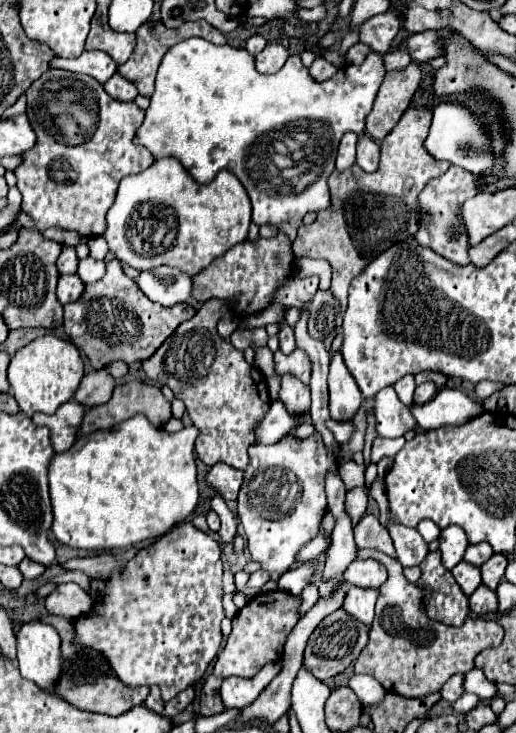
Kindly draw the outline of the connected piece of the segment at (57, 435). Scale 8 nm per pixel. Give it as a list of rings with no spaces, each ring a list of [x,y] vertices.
[[[67,402],[63,404],[55,414],[33,414],[33,424],[35,426],[47,426],[51,432],[51,446],[55,452],[65,452],[73,446],[75,442],[75,432],[83,420],[85,406],[77,402]]]

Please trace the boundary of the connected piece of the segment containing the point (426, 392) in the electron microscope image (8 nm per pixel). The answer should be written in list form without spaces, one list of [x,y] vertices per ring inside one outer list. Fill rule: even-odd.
[[[425,382],[425,384],[417,386],[417,390],[415,390],[415,404],[425,404],[425,402],[429,402],[435,394],[437,394],[435,382]]]

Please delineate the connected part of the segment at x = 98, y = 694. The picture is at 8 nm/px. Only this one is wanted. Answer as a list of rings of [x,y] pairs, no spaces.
[[[47,614],[47,622],[57,626],[57,632],[61,636],[63,670],[61,670],[61,676],[55,684],[55,694],[57,696],[61,696],[63,700],[67,700],[69,704],[73,704],[79,710],[99,712],[99,714],[103,712],[103,714],[109,714],[109,716],[119,716],[119,714],[127,712],[131,706],[137,706],[137,704],[145,702],[145,698],[149,694],[149,688],[145,688],[145,686],[137,686],[137,688],[125,686],[115,676],[107,658],[103,658],[103,654],[99,650],[93,650],[93,648],[87,648],[87,646],[75,642],[75,622],[73,622],[73,618]]]

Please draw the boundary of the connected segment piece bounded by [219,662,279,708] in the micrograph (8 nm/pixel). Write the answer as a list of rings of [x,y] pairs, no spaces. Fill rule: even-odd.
[[[279,662],[263,666],[263,670],[253,678],[241,678],[241,676],[229,676],[221,684],[221,698],[227,708],[243,708],[257,700],[257,696],[263,692],[263,688],[279,674]]]

